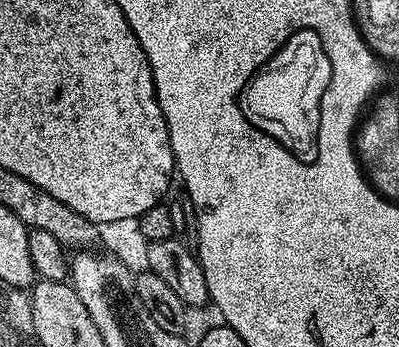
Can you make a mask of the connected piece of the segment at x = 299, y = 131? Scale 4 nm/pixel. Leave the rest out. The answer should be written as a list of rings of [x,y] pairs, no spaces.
[[[295,26],[263,62],[255,62],[255,70],[239,82],[239,90],[235,90],[235,110],[239,110],[239,118],[255,130],[255,134],[263,134],[263,138],[271,138],[287,158],[291,158],[291,166],[319,166],[319,30],[315,26]]]

